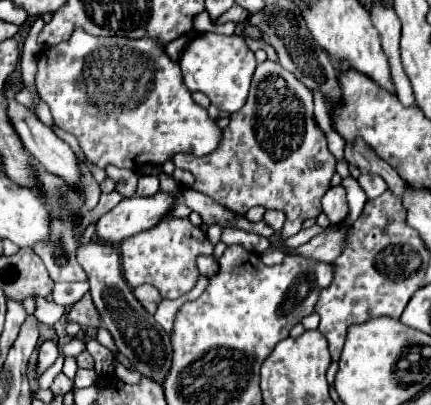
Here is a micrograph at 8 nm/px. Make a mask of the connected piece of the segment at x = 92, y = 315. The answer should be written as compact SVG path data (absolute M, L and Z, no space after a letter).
M86 293L78 303L74 303L66 317L68 317L68 323L78 323L82 327L98 327L100 325L100 315L92 303L90 293Z

